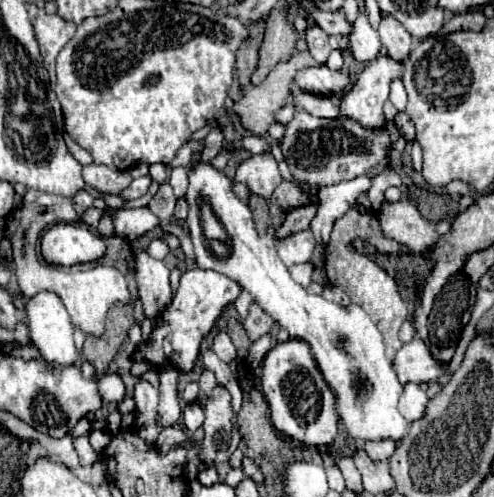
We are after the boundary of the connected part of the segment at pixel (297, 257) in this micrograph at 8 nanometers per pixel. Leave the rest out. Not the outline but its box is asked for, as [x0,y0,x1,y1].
[275,230,315,266]

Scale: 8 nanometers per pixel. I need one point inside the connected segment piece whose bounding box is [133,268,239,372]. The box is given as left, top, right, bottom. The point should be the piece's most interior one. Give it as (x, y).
(202, 296)

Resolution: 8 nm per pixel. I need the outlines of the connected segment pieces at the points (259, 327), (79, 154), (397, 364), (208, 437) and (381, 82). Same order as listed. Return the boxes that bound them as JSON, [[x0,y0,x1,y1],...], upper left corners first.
[[243,306,275,342],[63,132,93,166],[393,338,447,384],[187,370,241,478],[339,56,403,126]]

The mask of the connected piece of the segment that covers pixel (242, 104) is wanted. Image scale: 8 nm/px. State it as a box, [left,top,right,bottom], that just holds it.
[231,52,317,136]

